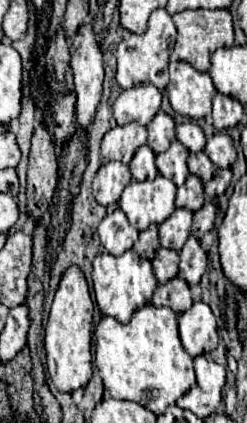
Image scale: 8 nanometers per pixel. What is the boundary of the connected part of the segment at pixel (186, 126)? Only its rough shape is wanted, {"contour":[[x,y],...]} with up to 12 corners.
{"contour":[[193,120],[177,126],[177,140],[189,152],[205,148],[205,134]]}

